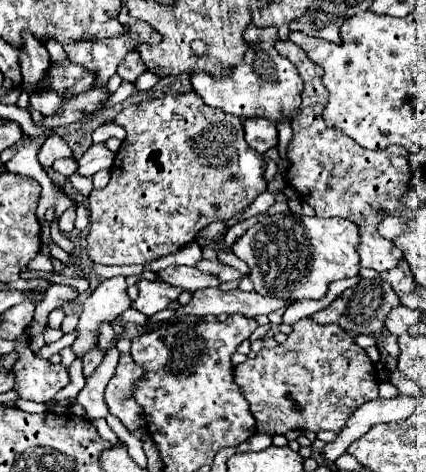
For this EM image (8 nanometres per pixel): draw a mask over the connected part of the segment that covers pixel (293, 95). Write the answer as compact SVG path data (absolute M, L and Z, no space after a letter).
M249 42L243 62L233 66L223 76L193 72L189 80L193 90L203 98L203 102L207 102L207 106L239 118L271 118L275 124L281 120L281 110L285 110L287 120L291 120L291 114L299 110L299 90L303 88L295 66L287 58L279 56L271 42Z

